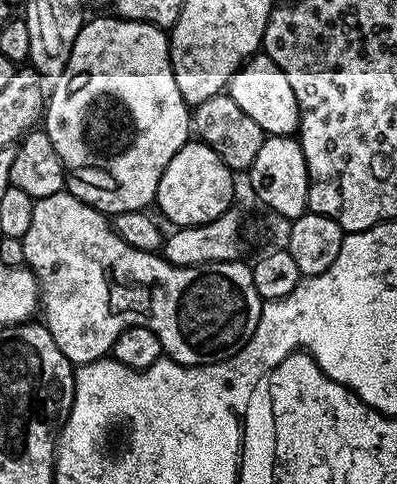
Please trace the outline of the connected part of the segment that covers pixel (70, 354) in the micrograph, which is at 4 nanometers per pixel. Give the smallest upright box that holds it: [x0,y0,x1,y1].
[21,189,264,367]

